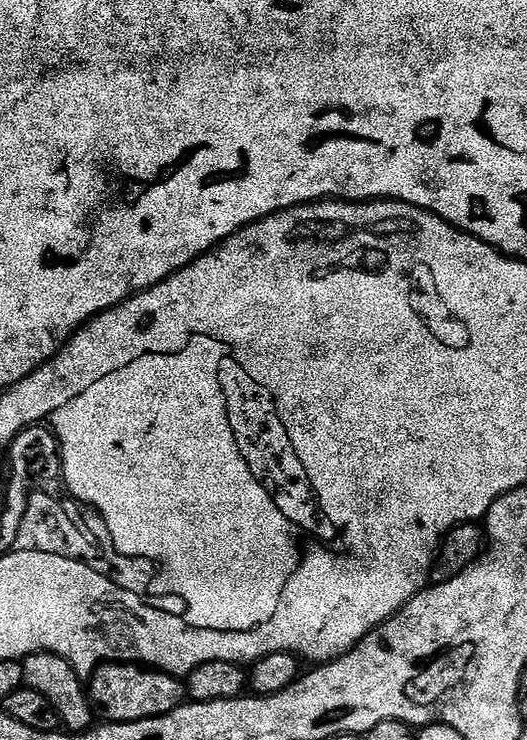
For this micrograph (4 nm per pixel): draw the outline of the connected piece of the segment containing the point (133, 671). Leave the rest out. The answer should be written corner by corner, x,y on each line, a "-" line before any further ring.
101,664
87,677
86,697
92,712
101,721
109,724
133,724
135,720
165,716
167,712
180,707
182,684
177,677
170,676
167,672
149,670
138,664

